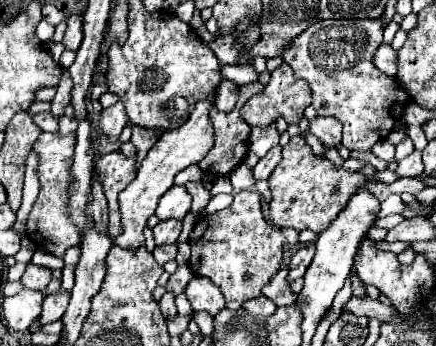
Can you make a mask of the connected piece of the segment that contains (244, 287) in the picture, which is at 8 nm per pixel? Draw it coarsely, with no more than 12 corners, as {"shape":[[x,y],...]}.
{"shape":[[260,196],[202,216],[194,276],[238,310],[276,276],[293,228],[270,226]]}

